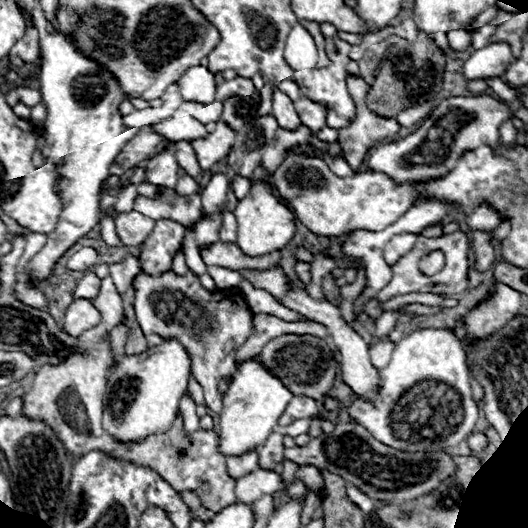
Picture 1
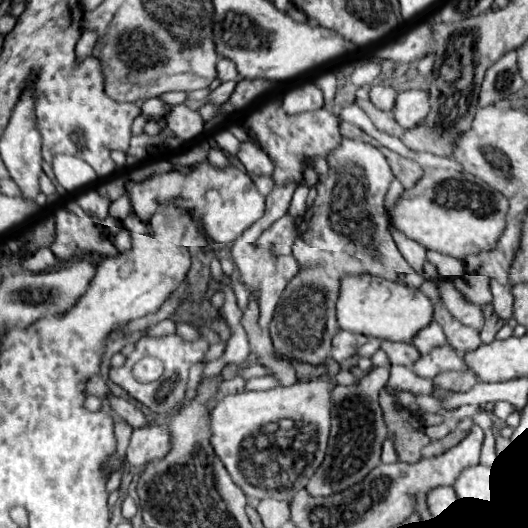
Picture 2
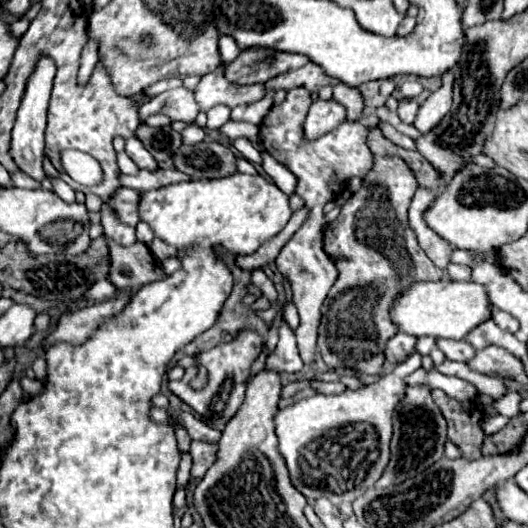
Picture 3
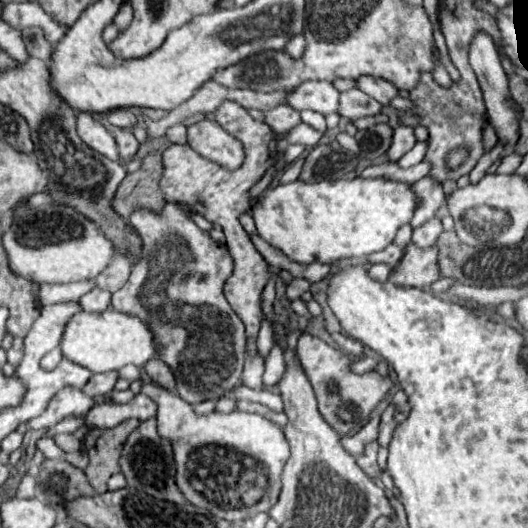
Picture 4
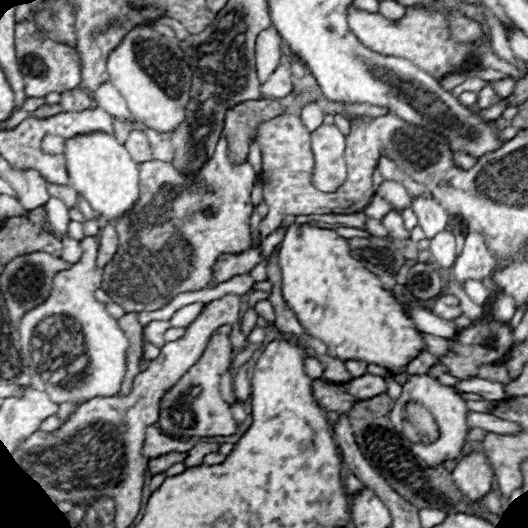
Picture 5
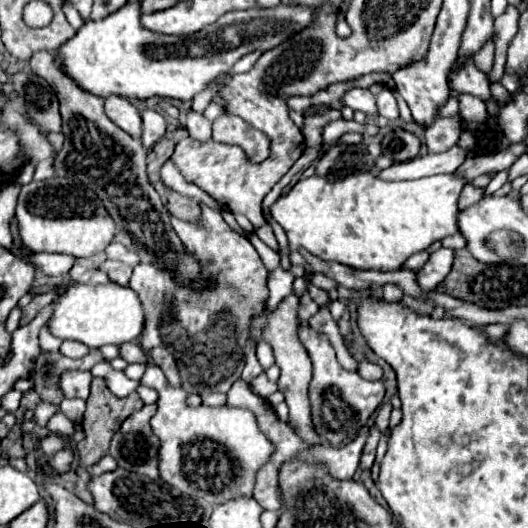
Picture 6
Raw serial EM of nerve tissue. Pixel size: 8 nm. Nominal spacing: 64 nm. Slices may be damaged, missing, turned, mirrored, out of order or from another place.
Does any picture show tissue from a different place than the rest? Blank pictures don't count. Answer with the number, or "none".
none

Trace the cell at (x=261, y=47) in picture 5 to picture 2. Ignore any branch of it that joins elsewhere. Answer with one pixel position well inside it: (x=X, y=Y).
(x=410, y=107)

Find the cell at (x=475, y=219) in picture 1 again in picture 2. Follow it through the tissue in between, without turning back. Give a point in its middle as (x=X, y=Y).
(x=95, y=387)

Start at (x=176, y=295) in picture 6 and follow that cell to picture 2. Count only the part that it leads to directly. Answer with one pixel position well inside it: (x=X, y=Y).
(x=347, y=231)

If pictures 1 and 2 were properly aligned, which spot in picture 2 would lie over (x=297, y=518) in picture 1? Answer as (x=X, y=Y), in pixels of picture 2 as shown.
(x=437, y=409)

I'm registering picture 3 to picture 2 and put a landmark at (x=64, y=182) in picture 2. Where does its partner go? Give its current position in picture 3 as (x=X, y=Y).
(x=68, y=175)

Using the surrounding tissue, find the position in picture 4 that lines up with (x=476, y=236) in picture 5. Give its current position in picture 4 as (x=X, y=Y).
(x=362, y=69)

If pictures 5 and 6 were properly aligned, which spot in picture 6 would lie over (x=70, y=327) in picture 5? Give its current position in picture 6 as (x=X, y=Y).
(x=204, y=443)

